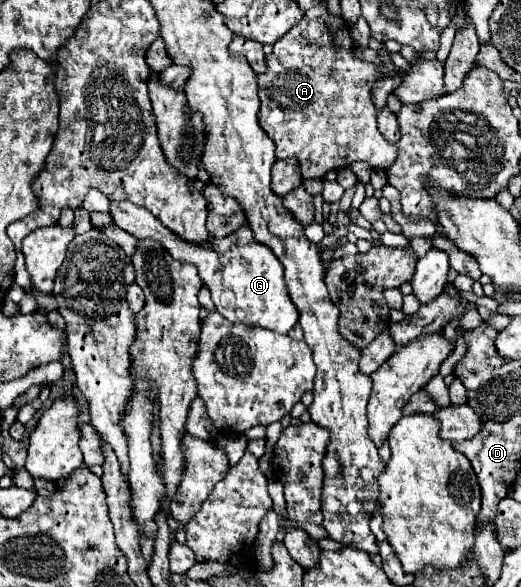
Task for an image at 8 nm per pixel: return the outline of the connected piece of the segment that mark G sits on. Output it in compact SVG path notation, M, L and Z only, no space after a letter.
M125 201L111 203L111 215L115 225L125 229L133 237L153 239L161 243L171 253L173 259L183 263L193 263L199 269L199 277L203 279L203 283L211 289L211 299L217 311L225 319L233 323L265 327L281 335L289 333L289 329L293 329L295 323L299 321L299 311L293 305L285 285L283 265L277 261L275 253L269 247L253 241L253 233L247 225L227 235L223 241L219 241L219 245L215 243L215 239L205 241L205 245L203 243L199 245L199 243L181 239L179 235L169 231L165 225L161 225L161 221L153 213L149 213L143 207L137 207Z

